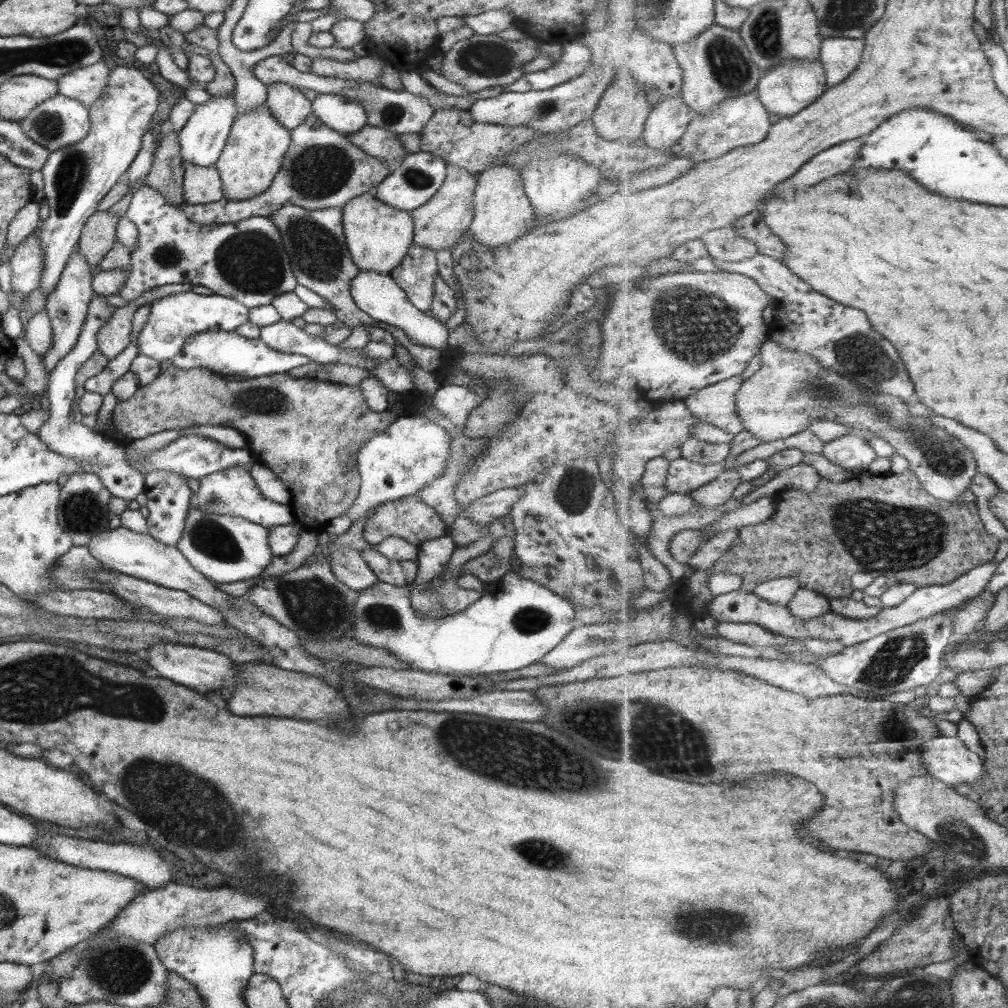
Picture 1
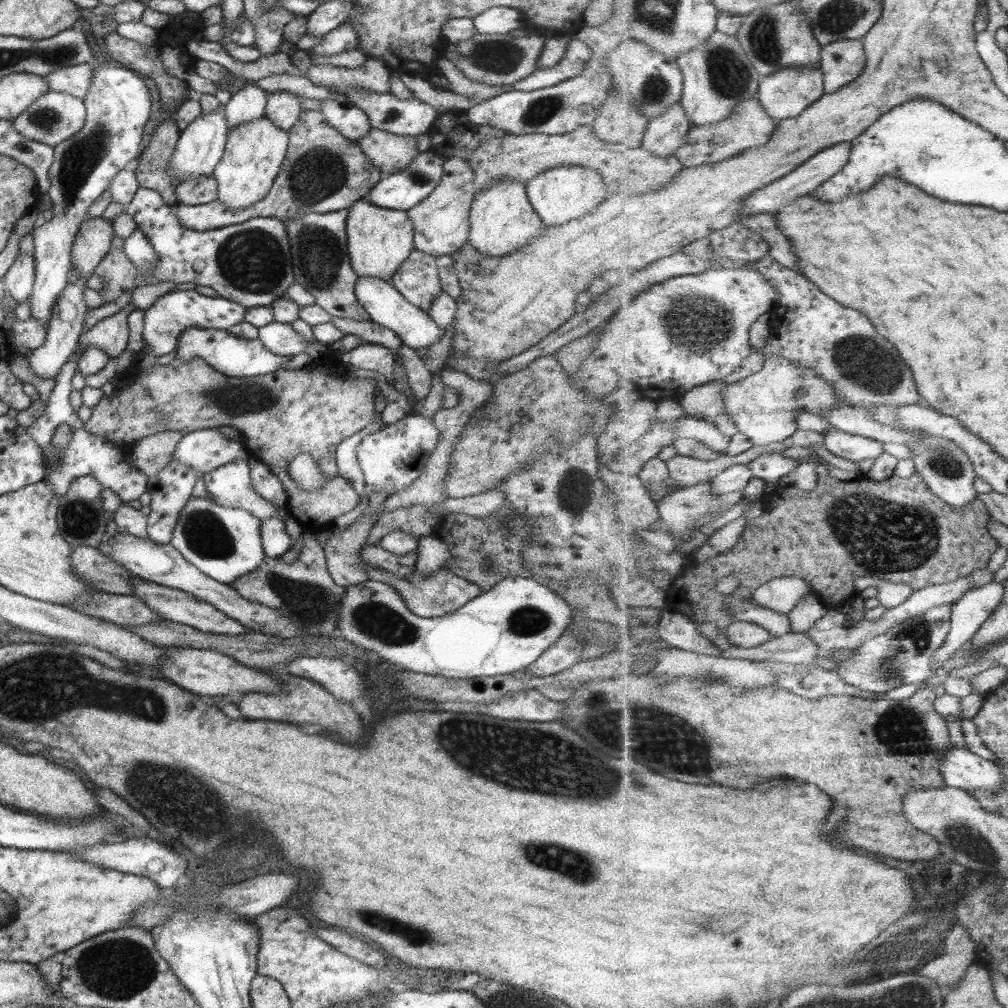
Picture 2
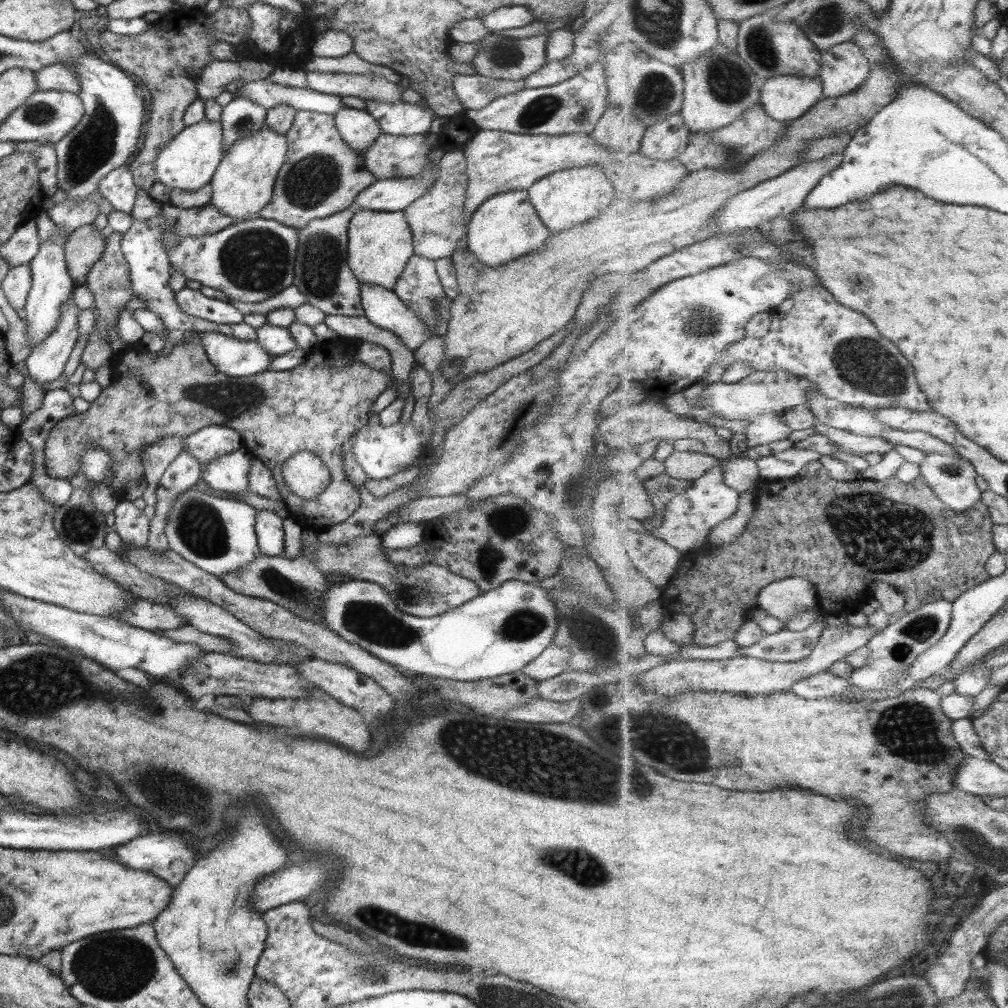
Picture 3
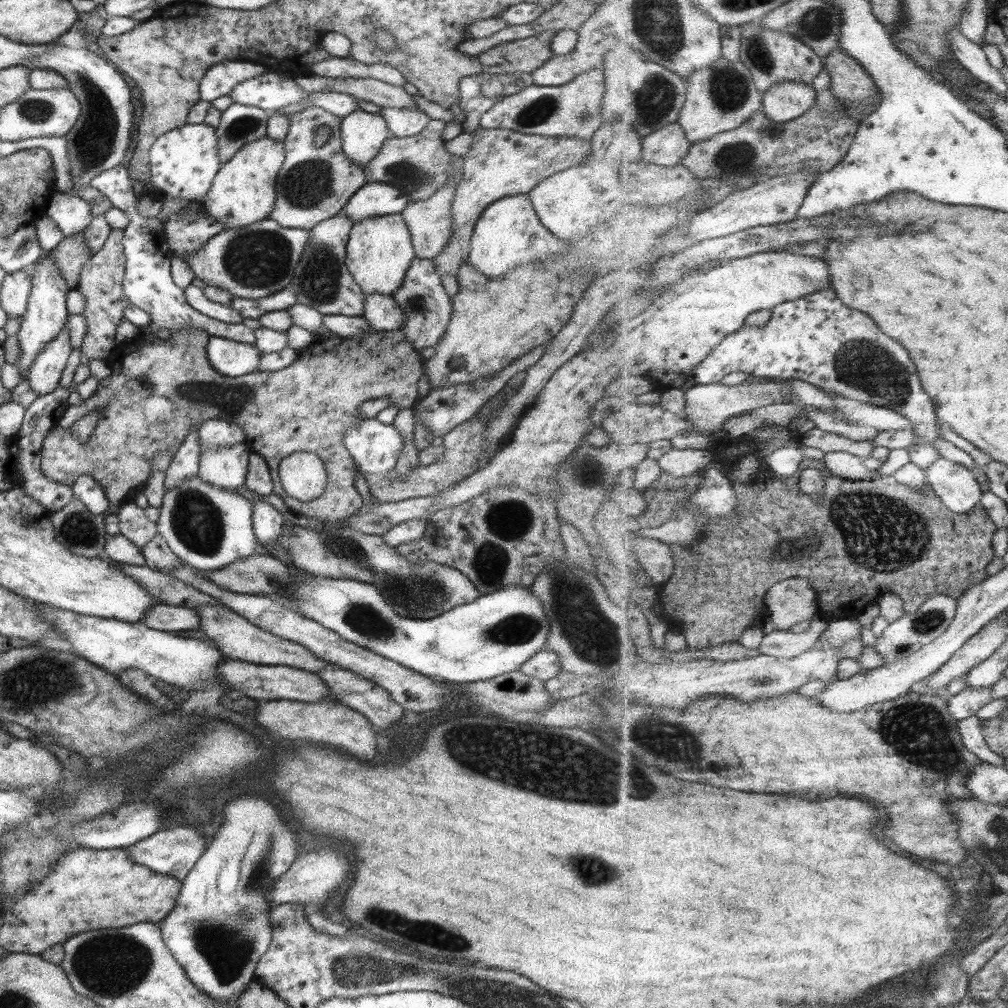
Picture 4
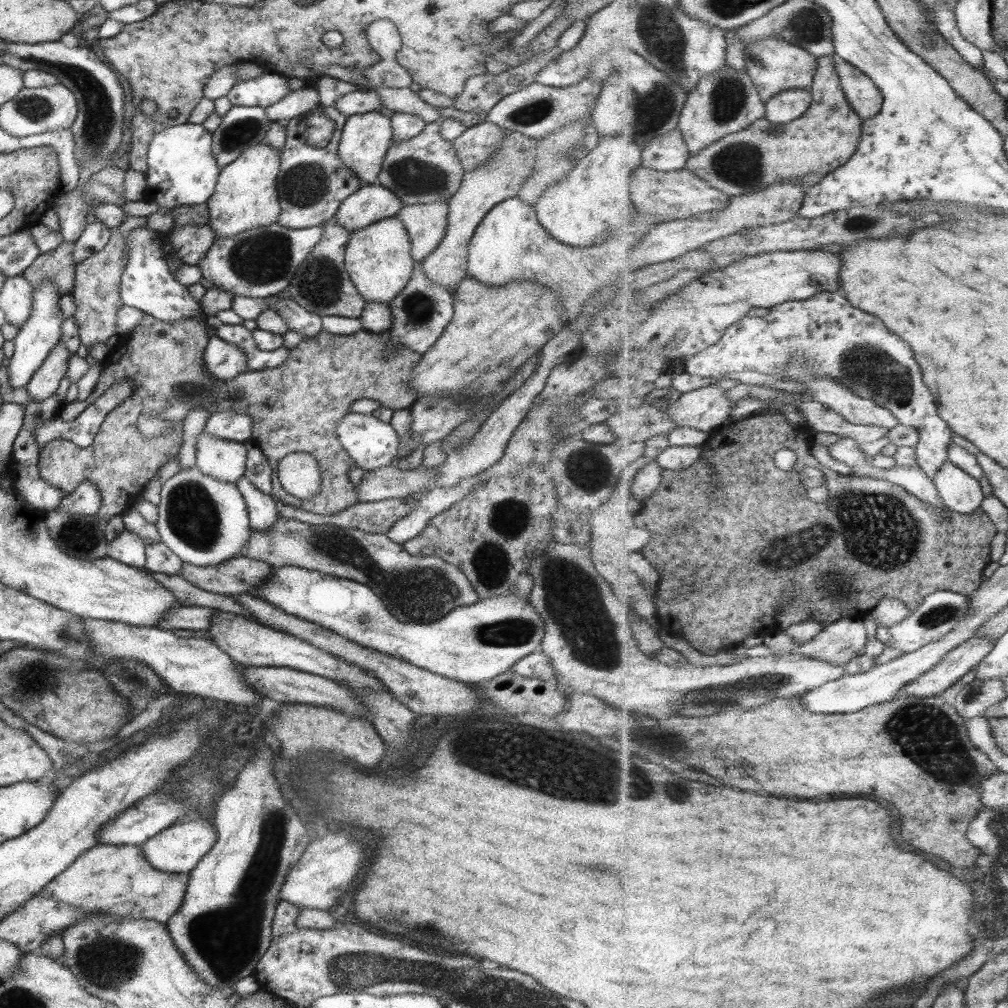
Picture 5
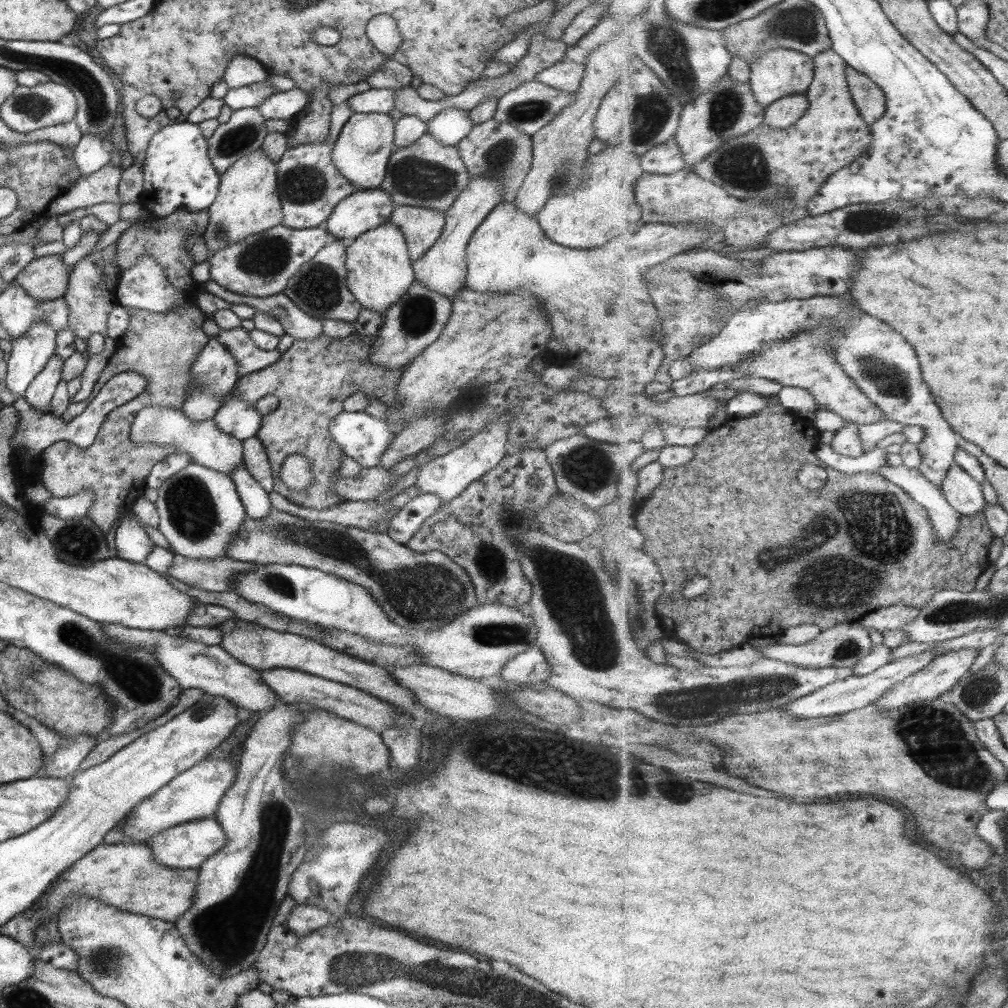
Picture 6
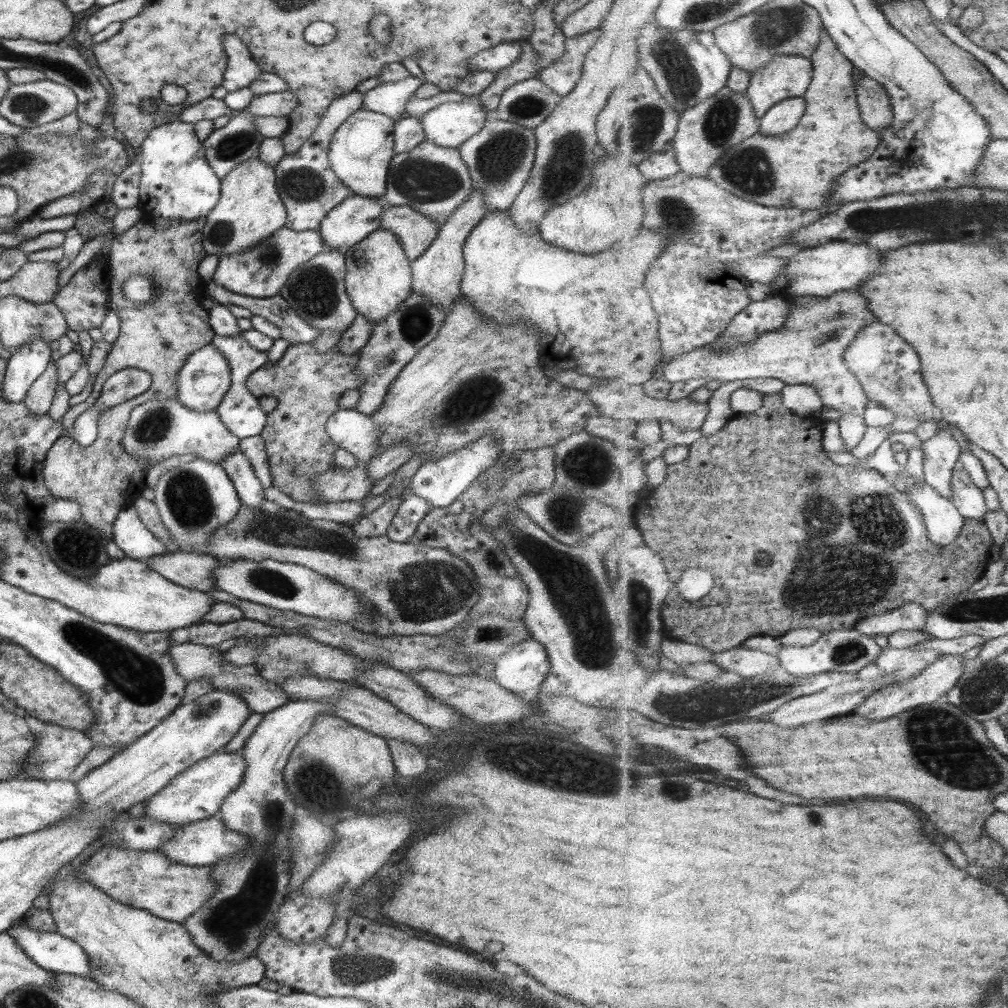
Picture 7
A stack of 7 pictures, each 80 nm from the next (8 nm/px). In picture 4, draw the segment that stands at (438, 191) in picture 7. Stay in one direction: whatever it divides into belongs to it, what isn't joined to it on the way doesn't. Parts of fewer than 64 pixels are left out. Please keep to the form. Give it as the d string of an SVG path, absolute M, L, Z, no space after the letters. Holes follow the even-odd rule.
M429 119L426 127L413 136L400 139L387 136L375 156L366 164L369 180L401 189L409 197L409 202L425 200L443 186L450 169L448 162L452 155L444 149L441 138L446 123L444 120Z

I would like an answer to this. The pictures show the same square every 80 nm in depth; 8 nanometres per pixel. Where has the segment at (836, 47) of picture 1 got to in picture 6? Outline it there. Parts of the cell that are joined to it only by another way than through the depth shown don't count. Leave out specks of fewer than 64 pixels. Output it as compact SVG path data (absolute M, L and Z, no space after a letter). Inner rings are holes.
M848 66L846 72L850 91L859 112L869 124L873 124L887 112L886 92L856 68Z

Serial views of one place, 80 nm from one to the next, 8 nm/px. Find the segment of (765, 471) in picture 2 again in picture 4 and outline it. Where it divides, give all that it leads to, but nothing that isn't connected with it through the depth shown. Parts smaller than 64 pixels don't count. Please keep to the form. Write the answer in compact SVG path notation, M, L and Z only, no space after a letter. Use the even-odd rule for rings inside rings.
M783 446L776 448L775 452L765 457L764 464L766 464L773 473L792 478L800 471L800 464L806 458L824 460L824 456L825 452L819 450L819 448L805 447L804 450L801 450L799 447Z

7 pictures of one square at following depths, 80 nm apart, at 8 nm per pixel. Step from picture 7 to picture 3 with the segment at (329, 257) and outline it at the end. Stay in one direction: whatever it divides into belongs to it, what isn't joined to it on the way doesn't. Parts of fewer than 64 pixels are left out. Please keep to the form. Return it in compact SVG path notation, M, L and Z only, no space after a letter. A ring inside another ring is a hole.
M349 206L323 218L311 218L304 227L296 229L297 246L292 286L303 294L305 304L317 308L325 315L364 317L359 297L359 281L347 266L346 230L354 211L355 208Z

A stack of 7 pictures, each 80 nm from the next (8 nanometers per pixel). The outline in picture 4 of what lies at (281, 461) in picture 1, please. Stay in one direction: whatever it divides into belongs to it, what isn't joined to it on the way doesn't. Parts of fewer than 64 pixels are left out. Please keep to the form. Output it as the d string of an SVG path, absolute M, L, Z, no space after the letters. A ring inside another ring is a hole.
M151 322L148 326L139 328L139 334L129 344L116 347L107 361L111 372L105 379L98 381L95 394L79 405L70 404L50 430L52 439L43 439L40 469L45 478L71 487L77 477L93 477L103 487L108 500L107 512L101 514L105 518L109 514L116 514L118 506L129 502L141 489L149 476L153 454L164 450L175 452L192 428L198 428L209 419L217 419L239 425L250 452L261 456L268 466L272 493L283 500L290 512L327 523L344 520L360 510L362 502L354 487L356 464L344 447L344 434L360 420L359 406L362 401L387 397L389 405L396 406L397 410L413 410L417 404L415 383L424 374L423 361L405 340L401 330L376 331L369 336L359 334L353 339L331 334L327 342L325 338L314 334L311 345L300 350L295 362L285 368L275 371L255 370L243 376L224 377L206 358L205 348L210 337L204 330L185 326L171 330L171 338L163 341L155 335L147 334L150 325ZM95 408L101 408L101 412L91 434L86 441L75 442L68 430L84 415L95 411ZM295 451L315 453L325 465L328 479L318 500L301 502L291 498L282 489L278 478L278 464L282 458Z

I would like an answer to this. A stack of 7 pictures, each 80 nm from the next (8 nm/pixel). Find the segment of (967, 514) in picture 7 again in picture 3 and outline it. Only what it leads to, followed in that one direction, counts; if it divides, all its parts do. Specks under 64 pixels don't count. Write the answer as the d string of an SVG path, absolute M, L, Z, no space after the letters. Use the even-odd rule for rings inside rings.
M927 453L920 471L927 484L947 506L957 512L973 508L982 500L975 465L959 456Z

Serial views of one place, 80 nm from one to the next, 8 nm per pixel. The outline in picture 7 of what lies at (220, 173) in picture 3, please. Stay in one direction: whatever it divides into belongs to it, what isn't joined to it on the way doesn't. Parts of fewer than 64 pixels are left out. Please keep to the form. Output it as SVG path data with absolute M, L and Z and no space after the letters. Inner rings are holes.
M251 156L231 167L220 180L219 198L204 219L201 242L207 255L219 256L245 250L283 227L286 212L276 189L274 168L258 156Z

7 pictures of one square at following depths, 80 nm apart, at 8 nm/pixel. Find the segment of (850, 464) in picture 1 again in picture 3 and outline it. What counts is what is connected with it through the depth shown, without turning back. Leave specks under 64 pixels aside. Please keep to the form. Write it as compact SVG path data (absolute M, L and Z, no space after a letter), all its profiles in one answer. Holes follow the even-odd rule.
M817 420L814 423L815 430L828 437L834 444L837 444L839 450L856 455L865 456L865 454L871 454L871 452L884 455L886 452L892 451L893 447L897 445L882 436L861 436L847 430L827 426L827 424L822 424Z

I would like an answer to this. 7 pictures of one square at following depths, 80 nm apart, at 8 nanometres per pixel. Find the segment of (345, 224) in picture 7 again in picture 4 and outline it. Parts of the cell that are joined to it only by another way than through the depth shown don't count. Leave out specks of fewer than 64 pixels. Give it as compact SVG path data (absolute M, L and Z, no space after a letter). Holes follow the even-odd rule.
M370 181L349 198L339 215L347 215L351 222L372 216L400 213L409 202L401 189L387 183Z

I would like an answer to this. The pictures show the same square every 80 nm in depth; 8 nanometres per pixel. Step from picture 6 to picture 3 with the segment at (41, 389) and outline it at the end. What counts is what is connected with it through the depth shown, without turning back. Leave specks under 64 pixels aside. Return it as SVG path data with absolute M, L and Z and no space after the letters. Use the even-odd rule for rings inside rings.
M73 287L69 298L61 304L59 322L55 328L49 336L45 336L35 348L32 348L31 353L23 361L29 377L38 386L51 382L62 374L66 360L76 347L77 317L81 311L73 304L75 290Z

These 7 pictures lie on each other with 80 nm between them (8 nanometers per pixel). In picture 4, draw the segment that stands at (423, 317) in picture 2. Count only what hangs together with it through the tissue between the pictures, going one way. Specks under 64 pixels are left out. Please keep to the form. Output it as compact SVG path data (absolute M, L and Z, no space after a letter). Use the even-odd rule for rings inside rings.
M367 294L364 298L362 318L367 326L377 331L401 330L405 318L391 296Z

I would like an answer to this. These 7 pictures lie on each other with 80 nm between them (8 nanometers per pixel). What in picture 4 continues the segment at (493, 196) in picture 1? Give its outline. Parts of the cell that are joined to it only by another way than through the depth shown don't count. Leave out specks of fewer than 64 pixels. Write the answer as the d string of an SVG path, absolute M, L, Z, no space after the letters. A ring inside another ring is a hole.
M522 194L499 197L479 213L472 228L467 260L485 278L501 278L516 266L553 260L563 256L563 252L567 252L567 244L540 223L528 195Z

